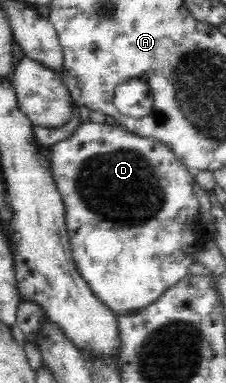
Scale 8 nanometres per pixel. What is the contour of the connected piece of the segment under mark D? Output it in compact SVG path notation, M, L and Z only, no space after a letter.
M86 121L74 132L72 137L53 146L50 165L52 165L51 175L65 206L65 223L74 263L77 264L78 272L90 285L96 297L107 307L110 307L115 315L132 316L132 314L138 314L140 310L154 304L166 290L180 282L182 277L188 274L188 267L194 263L193 256L199 252L205 240L204 235L196 229L196 227L200 226L199 222L201 221L198 213L200 203L194 195L194 175L165 142L154 137L142 137L133 131L127 130L120 124L110 126L110 124L106 123L98 124Z

